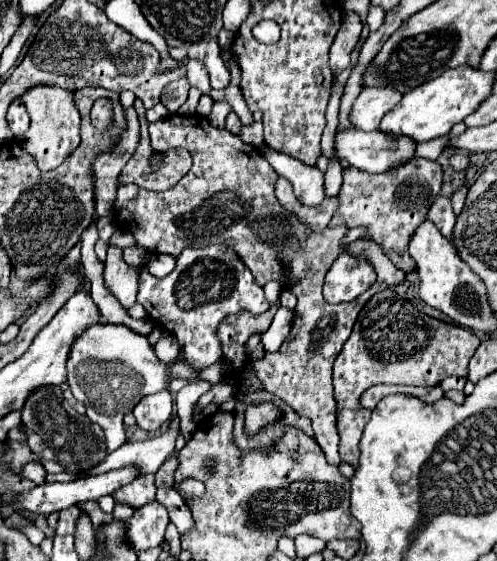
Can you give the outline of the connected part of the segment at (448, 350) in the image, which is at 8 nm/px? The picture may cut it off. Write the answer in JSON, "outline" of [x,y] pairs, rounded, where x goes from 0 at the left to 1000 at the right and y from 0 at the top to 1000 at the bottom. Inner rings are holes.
{"outline":[[[771,517],[755,524],[726,553],[718,578],[670,652],[670,688],[674,688],[678,724],[682,724],[678,759],[686,777],[686,791],[682,791],[686,820],[718,834],[726,770],[746,742],[746,731],[726,727],[722,702],[730,702],[751,684],[879,688],[899,670],[940,670],[944,638],[960,624],[964,610],[968,610],[964,599],[944,585],[883,574],[843,556],[819,535],[803,531],[791,517]],[[843,588],[847,595],[855,595],[855,602],[839,602]]]}

